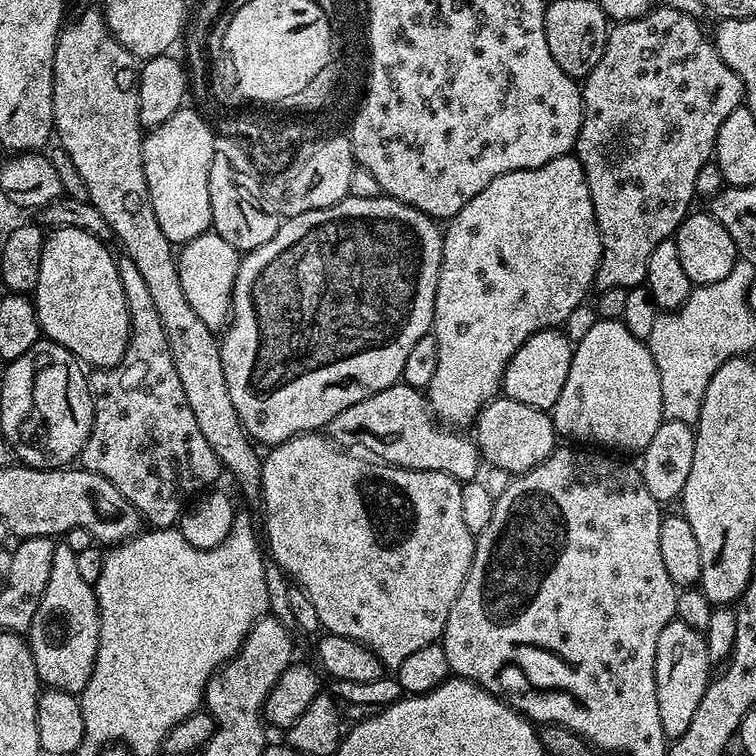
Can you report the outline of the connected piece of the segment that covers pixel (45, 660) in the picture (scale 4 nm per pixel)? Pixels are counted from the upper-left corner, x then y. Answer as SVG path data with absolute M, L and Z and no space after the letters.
M57 543L54 562L50 562L46 594L42 594L34 622L26 633L41 685L73 694L79 694L86 682L90 682L100 641L100 607L96 601L96 589L80 576L76 554L68 544Z

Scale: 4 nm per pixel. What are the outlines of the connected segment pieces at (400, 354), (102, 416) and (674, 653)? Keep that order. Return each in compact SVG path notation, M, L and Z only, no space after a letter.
M381 194L374 198L354 198L347 195L329 208L287 217L274 238L270 238L270 242L262 242L262 246L258 246L253 252L241 255L238 274L234 278L230 323L223 329L220 353L226 386L230 390L230 402L234 402L234 410L238 410L238 418L245 432L257 445L275 446L295 436L303 436L305 432L327 429L329 422L338 418L338 414L342 414L346 406L354 406L354 402L362 402L370 398L370 394L386 390L403 377L410 349L418 343L418 338L433 331L434 298L443 245L444 233L441 225L422 210L406 206L393 196Z
M121 255L116 265L122 278L122 290L126 294L132 333L128 336L122 362L112 368L93 371L88 376L88 389L91 390L94 401L92 429L78 460L87 472L93 472L110 481L118 494L122 494L122 498L126 498L130 506L140 511L141 521L145 525L153 529L171 528L179 521L181 512L193 497L215 485L212 483L219 478L220 472L222 476L222 465L218 454L210 450L206 434L198 430L194 410L190 410L190 402L186 402L182 382L178 382L178 370L174 370L174 358L170 354L166 330L158 318L158 306L154 306L154 298L150 295L146 281L138 271L138 266L134 266L128 256Z
M673 618L658 634L658 654L656 655L656 693L658 694L658 718L662 718L665 736L675 738L686 734L702 694L706 694L710 679L709 650L705 633L699 628L686 626L686 622Z

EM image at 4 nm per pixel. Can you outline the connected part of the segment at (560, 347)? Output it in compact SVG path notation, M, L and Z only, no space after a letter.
M547 328L544 332L536 332L526 338L526 342L522 342L522 346L506 366L503 395L526 406L545 410L553 408L558 402L558 394L562 394L562 386L566 386L566 374L570 374L573 347L573 341L563 331L554 328Z

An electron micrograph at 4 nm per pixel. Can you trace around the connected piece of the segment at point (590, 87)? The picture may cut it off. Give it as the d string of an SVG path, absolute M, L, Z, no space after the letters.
M663 6L653 7L651 12L645 16L639 16L633 20L622 20L613 23L608 30L606 46L602 50L602 58L598 58L598 66L590 70L588 76L582 80L582 95L584 98L584 113L582 114L582 126L576 139L574 155L584 167L586 174L586 186L590 190L590 198L594 202L594 214L596 225L600 231L602 242L602 258L596 271L597 289L605 288L639 288L648 279L648 263L654 246L661 244L663 240L669 239L680 227L684 217L689 215L688 203L696 196L696 183L698 182L698 170L706 166L716 155L716 139L718 130L726 118L735 108L745 103L744 83L726 62L718 54L713 37L704 33L704 28L695 15L684 13L682 10L665 8Z

